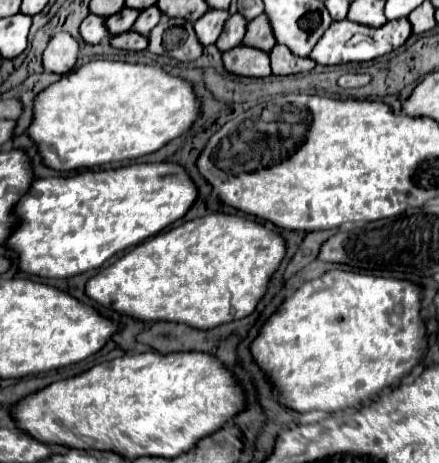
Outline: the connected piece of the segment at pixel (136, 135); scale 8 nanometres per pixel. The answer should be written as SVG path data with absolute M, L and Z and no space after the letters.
M91 60L61 80L53 82L33 98L33 120L25 130L33 140L41 162L59 172L71 172L81 168L97 168L111 162L135 160L151 154L189 130L189 124L199 116L199 102L191 84L169 76L161 68L145 64L127 64L111 60Z

